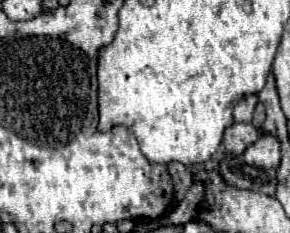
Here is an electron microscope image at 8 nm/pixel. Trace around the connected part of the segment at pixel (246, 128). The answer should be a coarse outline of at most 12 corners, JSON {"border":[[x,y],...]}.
{"border":[[232,124],[224,132],[230,154],[242,154],[260,130],[252,124]]}

